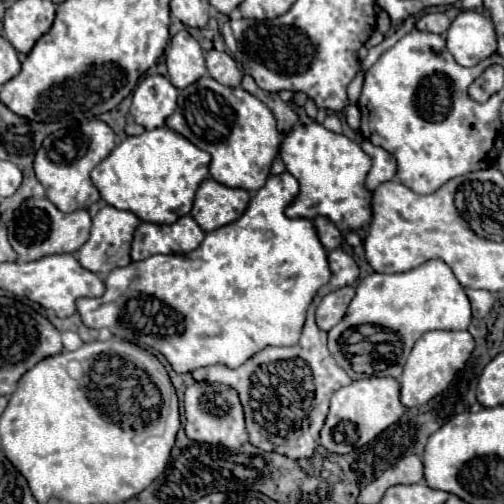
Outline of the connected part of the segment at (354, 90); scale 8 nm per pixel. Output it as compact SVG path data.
M359 71L347 88L347 95L351 104L357 105L364 81L364 73Z

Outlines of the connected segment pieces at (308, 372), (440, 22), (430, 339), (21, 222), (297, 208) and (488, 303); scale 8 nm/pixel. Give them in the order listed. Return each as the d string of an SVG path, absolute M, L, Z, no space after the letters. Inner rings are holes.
M342 250L328 252L328 262L330 262L332 278L326 286L318 290L314 302L310 304L306 324L296 346L290 346L290 348L268 346L260 350L258 354L254 354L248 362L244 362L236 370L228 370L224 366L206 366L192 372L194 380L198 382L206 380L206 382L226 384L240 394L240 402L244 406L248 440L254 446L262 446L268 440L276 452L294 460L312 458L320 440L320 430L324 426L332 394L352 382L350 376L336 364L334 356L326 348L326 332L318 328L314 320L314 310L326 294L330 294L332 290L344 288L350 282L356 282L360 276L360 270L358 270L358 264Z
M428 12L422 14L416 22L418 30L426 30L426 32L436 32L436 34L444 34L450 26L450 18L444 12Z
M432 330L426 332L416 346L412 348L412 354L408 356L408 362L404 366L404 372L400 376L400 400L404 406L422 406L430 402L434 396L444 392L458 370L466 364L470 358L470 352L474 350L474 340L468 332L450 332L450 330Z
M28 198L16 212L8 226L8 240L22 262L40 260L50 254L76 252L90 234L90 214L88 210L76 210L70 214L60 212L48 198Z
M318 122L300 124L294 128L280 146L280 156L286 164L286 170L300 182L300 194L292 206L288 206L288 218L308 218L314 220L316 216L328 216L338 230L342 232L358 232L366 226L370 226L374 218L372 210L372 192L364 186L364 178L372 166L372 158L360 148L358 142L346 138L344 134L336 134L326 130Z
M466 288L466 296L470 298L472 304L472 316L474 318L484 318L494 304L494 296L488 290L474 290L474 288Z

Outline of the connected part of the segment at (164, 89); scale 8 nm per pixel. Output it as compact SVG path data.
M146 76L134 90L130 114L146 130L166 124L166 118L176 110L178 90L166 76Z

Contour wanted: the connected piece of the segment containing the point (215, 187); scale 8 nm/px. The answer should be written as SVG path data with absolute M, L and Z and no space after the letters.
M206 178L194 198L190 216L204 232L222 228L238 220L250 202L250 194L242 188L228 188L214 178Z

